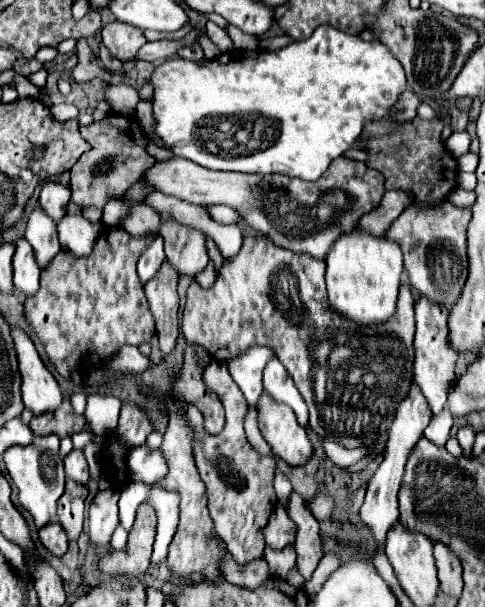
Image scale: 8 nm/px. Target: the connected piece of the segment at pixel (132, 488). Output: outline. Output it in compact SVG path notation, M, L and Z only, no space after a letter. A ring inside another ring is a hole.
M129 482L127 486L123 486L119 498L119 522L127 532L131 530L141 504L153 506L157 514L157 544L153 546L151 564L159 564L167 558L167 548L177 532L179 494L145 482Z

